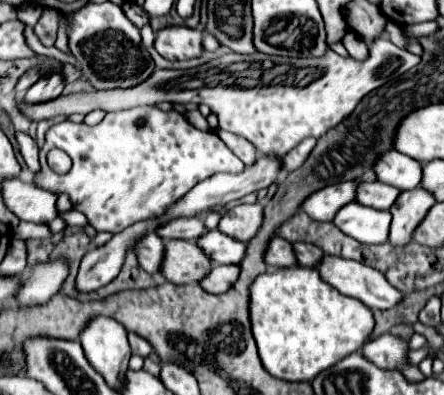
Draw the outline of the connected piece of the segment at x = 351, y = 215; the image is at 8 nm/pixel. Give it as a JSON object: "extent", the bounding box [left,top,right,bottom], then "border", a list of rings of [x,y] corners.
{"extent":[333,202,391,244],"border":[[[349,202],[347,206],[339,208],[339,214],[335,214],[333,224],[357,242],[383,244],[387,242],[391,214],[385,210],[375,210],[357,202]]]}

